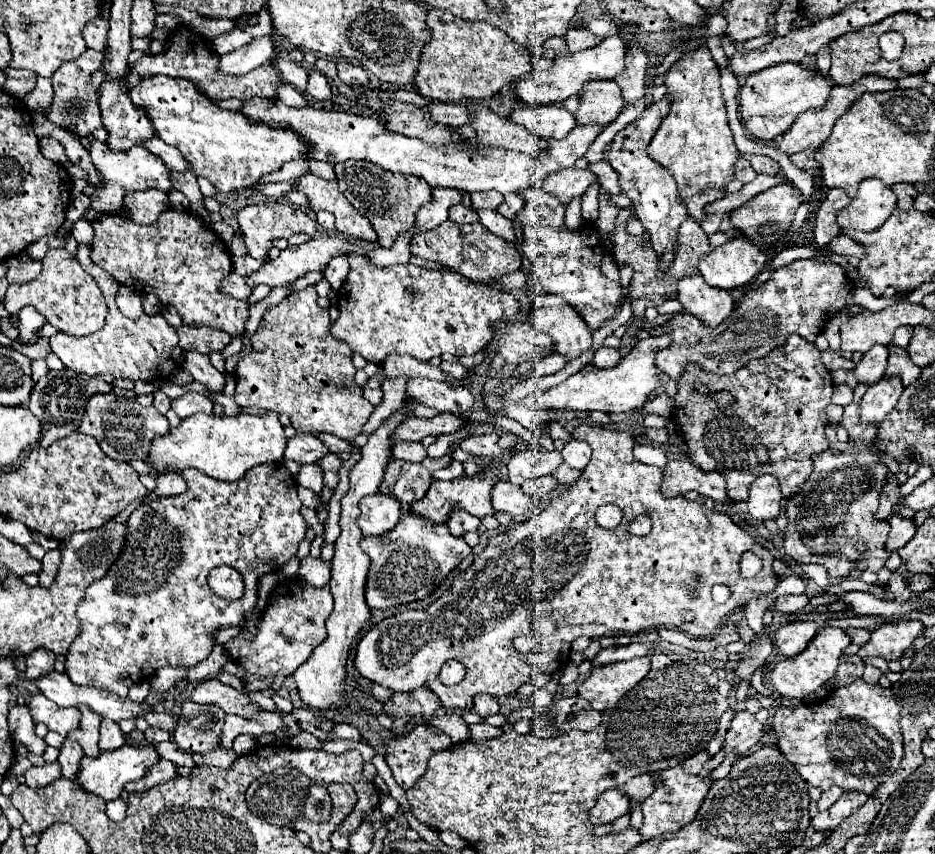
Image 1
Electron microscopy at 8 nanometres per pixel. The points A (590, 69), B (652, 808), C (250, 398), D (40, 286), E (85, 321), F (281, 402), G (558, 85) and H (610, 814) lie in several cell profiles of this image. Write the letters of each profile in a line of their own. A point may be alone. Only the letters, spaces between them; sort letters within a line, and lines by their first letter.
A G
B
C F
D E
H

